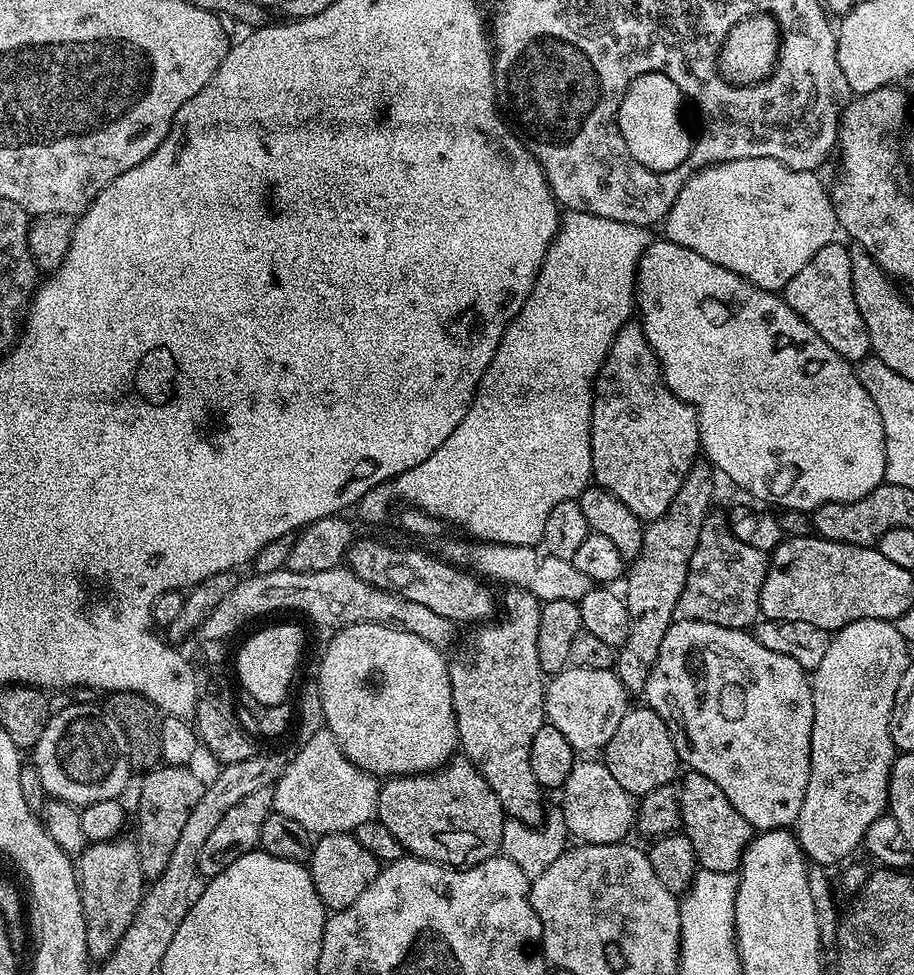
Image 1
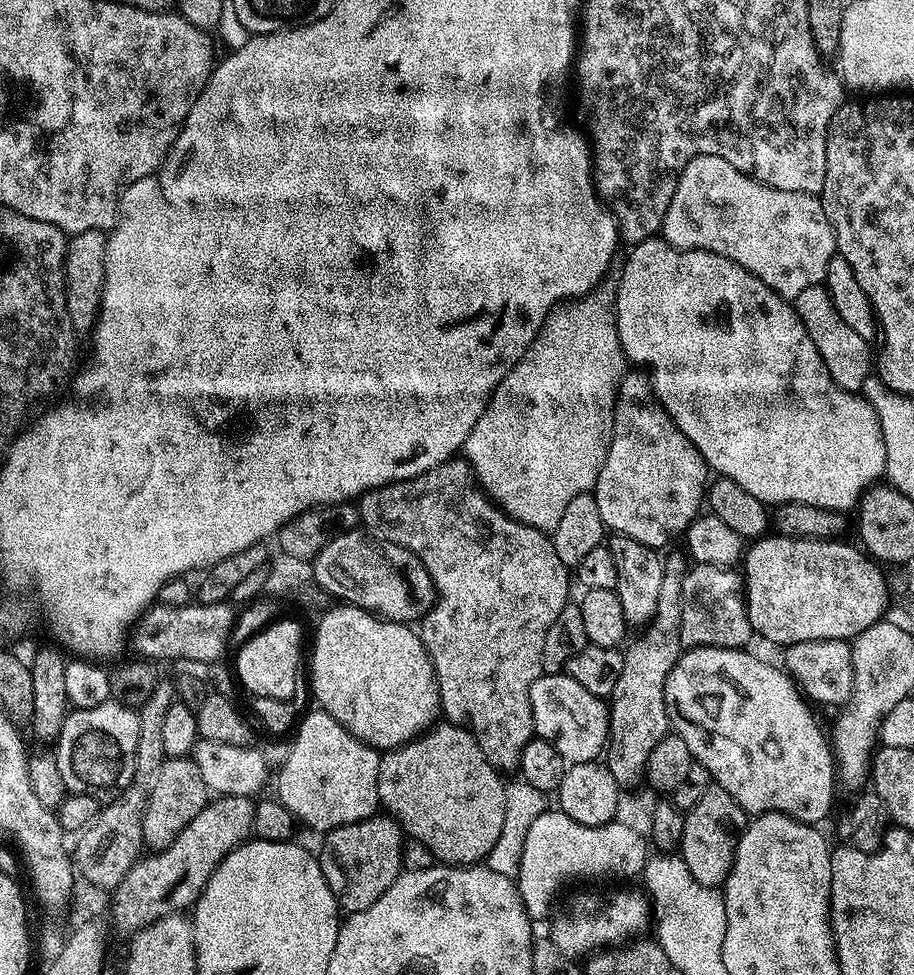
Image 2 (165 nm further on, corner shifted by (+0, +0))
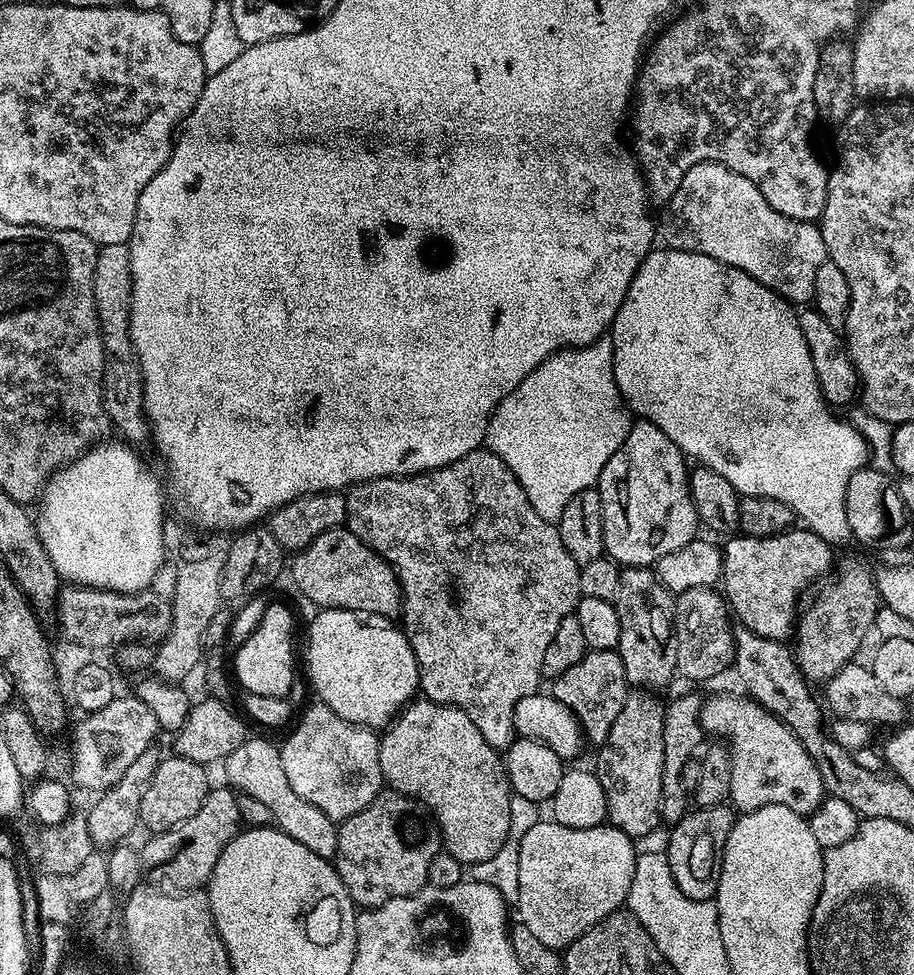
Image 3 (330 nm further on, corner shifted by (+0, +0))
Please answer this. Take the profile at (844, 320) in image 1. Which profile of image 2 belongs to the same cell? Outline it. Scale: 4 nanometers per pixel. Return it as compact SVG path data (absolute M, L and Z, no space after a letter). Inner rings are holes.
M815 284L802 290L802 294L795 298L794 307L798 318L802 318L802 326L806 326L806 334L810 334L814 346L818 346L818 354L822 354L822 362L826 370L830 370L832 381L848 392L859 393L874 372L874 352L872 356L868 349L871 348L869 341L854 334L854 330L850 330L850 326L842 322L838 310L834 310L834 302L828 289L823 284Z

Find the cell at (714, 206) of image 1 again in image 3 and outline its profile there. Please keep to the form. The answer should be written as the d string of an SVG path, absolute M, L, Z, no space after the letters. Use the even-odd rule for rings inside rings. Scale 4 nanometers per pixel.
M711 162L690 166L682 178L682 186L678 186L674 198L668 201L666 211L668 213L664 216L664 228L662 224L662 240L664 236L663 243L667 247L706 254L718 262L748 272L758 282L762 282L762 286L774 290L793 305L800 306L813 299L818 266L822 266L822 262L828 259L828 247L819 227L815 223L795 220L774 210L758 186L754 186L754 182L750 182L750 178L740 172L724 164Z

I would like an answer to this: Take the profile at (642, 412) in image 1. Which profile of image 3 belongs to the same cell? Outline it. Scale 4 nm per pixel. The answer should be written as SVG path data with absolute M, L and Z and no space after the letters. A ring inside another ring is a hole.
M647 418L629 427L622 446L602 466L598 491L604 515L604 551L621 566L652 566L666 554L697 539L698 517L689 488L686 457Z

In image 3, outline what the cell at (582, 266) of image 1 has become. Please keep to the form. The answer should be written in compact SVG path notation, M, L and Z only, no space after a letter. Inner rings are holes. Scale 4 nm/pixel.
M601 338L582 348L565 348L542 361L492 412L488 420L486 447L498 454L518 478L530 498L532 509L544 520L559 521L566 502L578 490L593 487L602 474L602 466L622 446L630 427L630 409L621 396L612 365L611 339Z

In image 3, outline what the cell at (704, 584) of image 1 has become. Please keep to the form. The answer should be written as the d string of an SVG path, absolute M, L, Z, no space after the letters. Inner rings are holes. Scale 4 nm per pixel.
M715 587L690 588L674 600L676 672L688 680L712 680L719 672L729 671L736 653L734 620L725 597L716 591Z

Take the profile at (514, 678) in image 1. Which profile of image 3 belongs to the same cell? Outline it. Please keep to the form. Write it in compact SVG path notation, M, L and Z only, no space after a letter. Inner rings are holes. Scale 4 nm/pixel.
M481 446L450 462L441 468L429 468L427 472L417 472L414 476L384 476L381 480L367 480L361 484L353 484L347 489L348 519L346 527L353 532L368 547L373 548L388 565L396 571L400 579L402 593L402 631L408 637L410 646L414 650L414 658L418 662L420 671L419 691L425 697L439 704L452 704L462 709L482 730L482 736L490 746L497 750L507 750L517 739L515 728L515 706L527 695L538 692L542 681L542 658L546 654L546 646L550 646L550 638L554 638L554 630L558 630L558 622L564 616L573 615L576 603L580 601L580 565L566 550L560 537L559 527L553 521L542 519L530 504L526 490L522 488L518 478L502 462L498 454L489 452L487 447Z

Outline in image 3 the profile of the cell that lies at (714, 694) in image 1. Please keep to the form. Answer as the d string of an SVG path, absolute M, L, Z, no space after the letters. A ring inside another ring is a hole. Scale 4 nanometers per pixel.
M739 695L705 699L700 709L700 725L705 733L712 735L713 732L716 735L714 737L726 741L731 760L728 792L731 803L737 809L740 807L741 813L777 804L790 806L790 810L807 817L826 798L818 766L812 761L799 738L792 733L792 729L779 716L747 695Z

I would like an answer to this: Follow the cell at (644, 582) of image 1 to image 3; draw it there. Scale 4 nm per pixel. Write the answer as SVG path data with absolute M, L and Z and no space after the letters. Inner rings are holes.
M644 690L629 691L626 702L614 718L614 726L610 726L610 734L605 743L599 745L594 771L602 782L602 790L606 794L608 807L607 823L624 831L626 835L639 838L648 836L655 830L656 824L661 823L660 795L662 794L662 770L664 769L664 743L662 730L664 729L665 705L655 700L655 695Z

